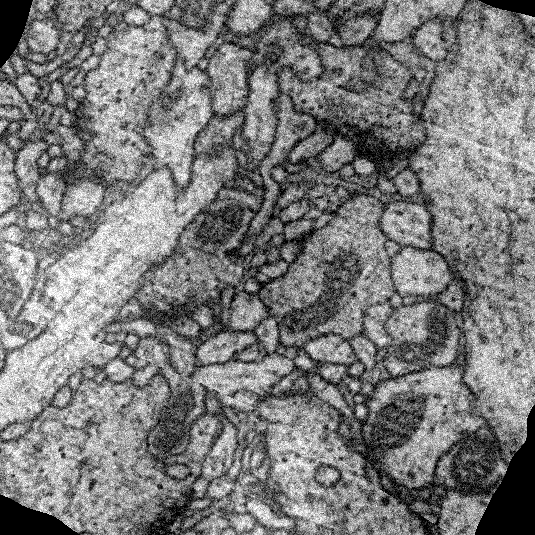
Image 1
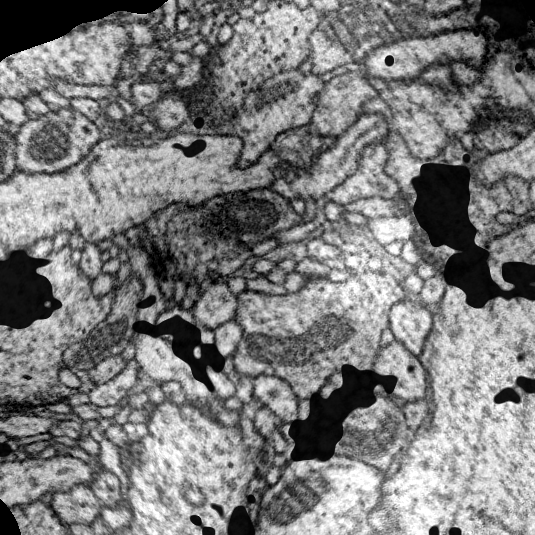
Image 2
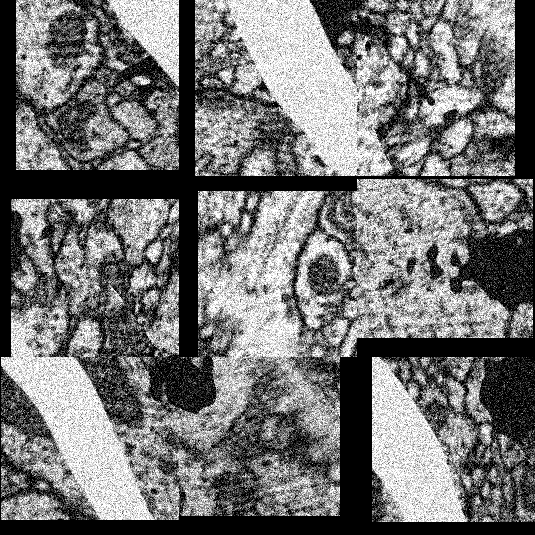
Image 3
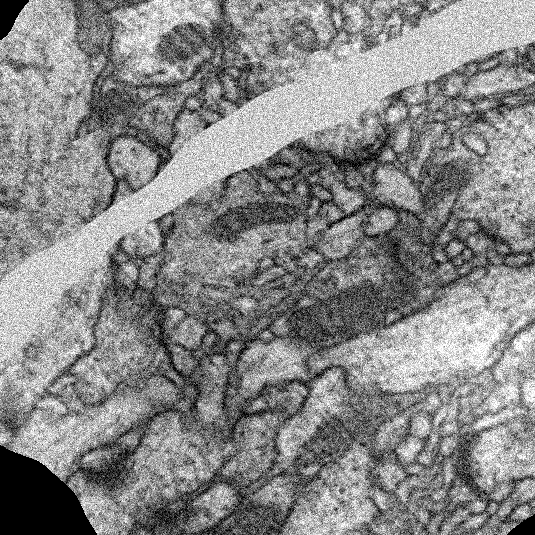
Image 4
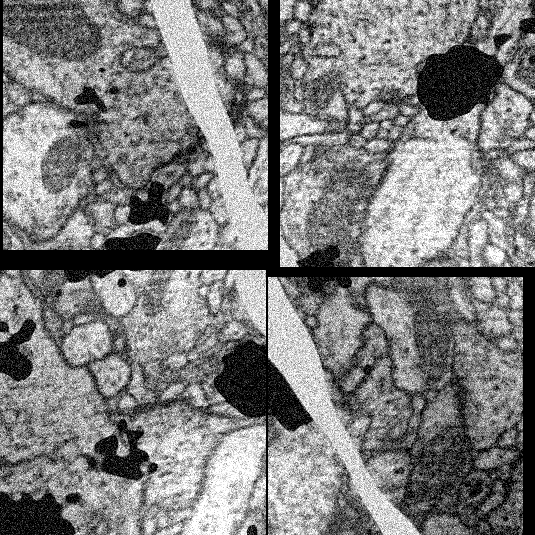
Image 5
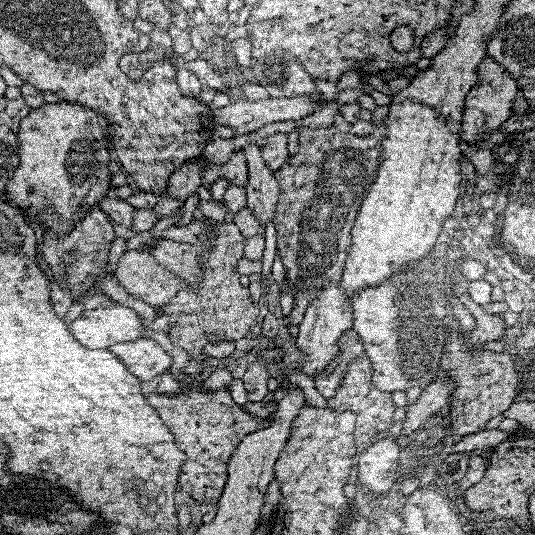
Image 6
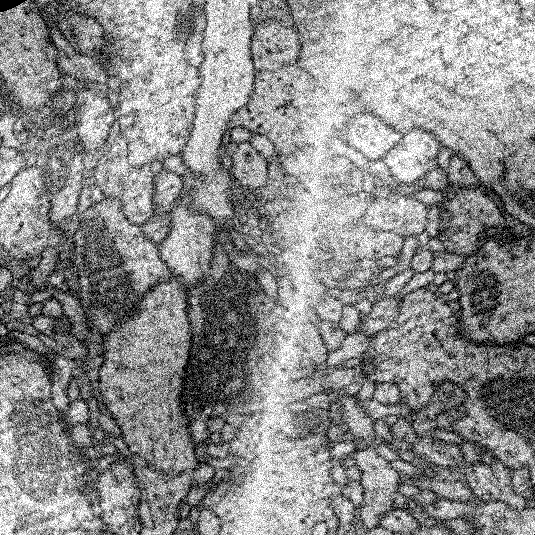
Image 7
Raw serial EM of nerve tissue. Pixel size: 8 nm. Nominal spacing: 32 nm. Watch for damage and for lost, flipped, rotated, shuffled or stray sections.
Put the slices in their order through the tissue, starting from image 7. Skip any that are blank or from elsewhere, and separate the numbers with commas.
7, 6, 5, 4, 3, 2, 1

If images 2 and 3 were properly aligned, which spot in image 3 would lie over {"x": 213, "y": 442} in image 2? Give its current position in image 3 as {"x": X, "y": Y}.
{"x": 374, "y": 163}

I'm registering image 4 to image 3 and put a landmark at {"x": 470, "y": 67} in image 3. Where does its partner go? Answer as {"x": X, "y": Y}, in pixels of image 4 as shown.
{"x": 427, "y": 175}

